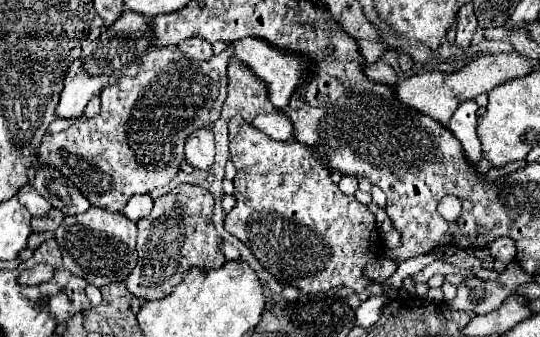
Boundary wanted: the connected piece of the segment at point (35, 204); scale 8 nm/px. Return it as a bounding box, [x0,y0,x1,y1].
[17,183,51,217]

